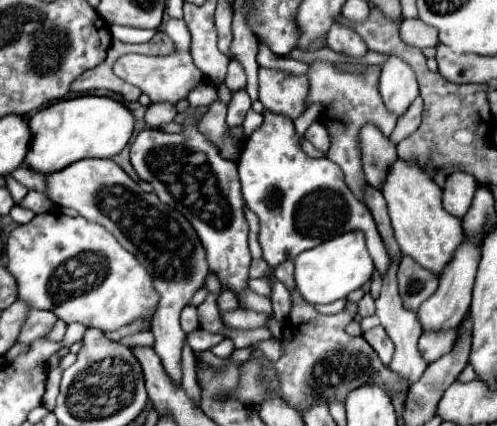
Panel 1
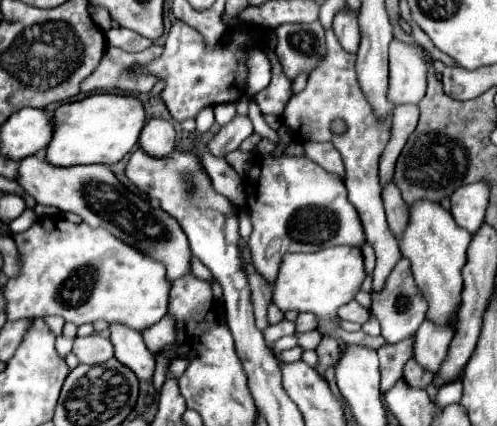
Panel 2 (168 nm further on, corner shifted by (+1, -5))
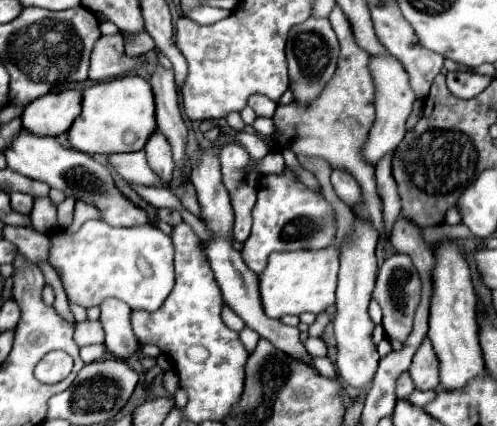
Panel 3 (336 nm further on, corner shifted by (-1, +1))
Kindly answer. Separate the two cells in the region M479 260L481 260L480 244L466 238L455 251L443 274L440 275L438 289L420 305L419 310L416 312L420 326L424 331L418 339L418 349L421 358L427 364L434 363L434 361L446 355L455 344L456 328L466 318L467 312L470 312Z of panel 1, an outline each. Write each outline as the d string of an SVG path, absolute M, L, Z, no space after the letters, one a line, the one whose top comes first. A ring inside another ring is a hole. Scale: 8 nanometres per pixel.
M466 238L455 251L451 262L447 264L438 281L435 293L420 305L416 312L420 326L424 332L456 329L461 325L467 312L470 312L472 292L477 276L479 260L481 260L480 244Z
M456 329L424 332L418 339L421 358L427 364L434 363L434 361L437 361L452 349L456 336Z

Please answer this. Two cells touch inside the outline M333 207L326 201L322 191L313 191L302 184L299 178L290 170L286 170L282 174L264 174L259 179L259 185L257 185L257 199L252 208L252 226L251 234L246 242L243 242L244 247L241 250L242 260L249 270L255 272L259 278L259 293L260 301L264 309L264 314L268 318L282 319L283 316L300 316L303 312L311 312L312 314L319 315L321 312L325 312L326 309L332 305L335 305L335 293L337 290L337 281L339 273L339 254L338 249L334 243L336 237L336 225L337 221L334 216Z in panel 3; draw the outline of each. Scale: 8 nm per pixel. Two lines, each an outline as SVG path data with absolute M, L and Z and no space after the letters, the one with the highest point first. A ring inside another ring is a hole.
M290 170L282 174L264 174L257 185L257 199L252 208L251 234L241 250L242 260L249 270L256 275L262 274L268 258L273 252L291 252L297 250L321 250L333 245L336 237L337 221L333 207L326 201L322 191L313 191L302 184L299 178Z
M335 245L321 250L297 250L273 252L267 266L258 275L260 301L268 318L300 316L303 312L319 315L335 305L335 293L339 273L339 254Z

